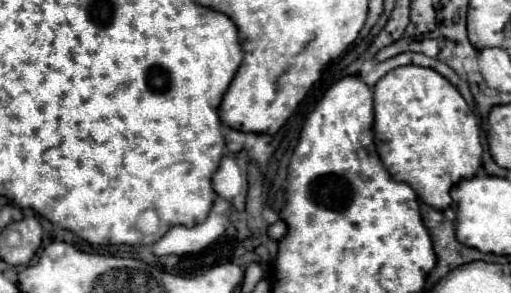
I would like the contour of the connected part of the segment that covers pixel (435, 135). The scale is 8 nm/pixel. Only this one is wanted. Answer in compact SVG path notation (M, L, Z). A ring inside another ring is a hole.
M405 65L389 71L385 77L377 81L373 101L375 101L373 123L375 145L391 177L411 185L411 189L419 195L423 203L439 211L451 207L453 205L453 199L449 195L451 187L461 179L475 177L477 169L481 167L481 133L461 93L437 71L419 65Z

